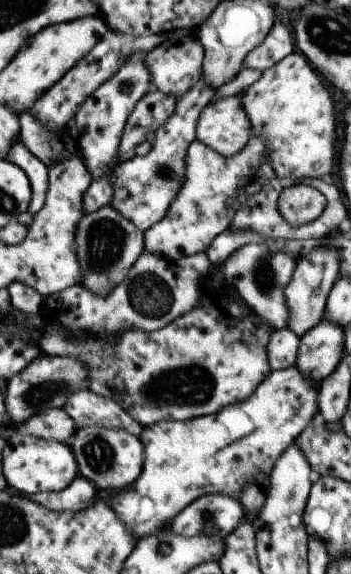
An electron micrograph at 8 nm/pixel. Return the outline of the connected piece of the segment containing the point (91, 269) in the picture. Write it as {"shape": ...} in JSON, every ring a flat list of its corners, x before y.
{"shape":[[108,205,80,219,75,232,75,253,83,274,80,285,95,295,107,296,143,253,143,233]]}

